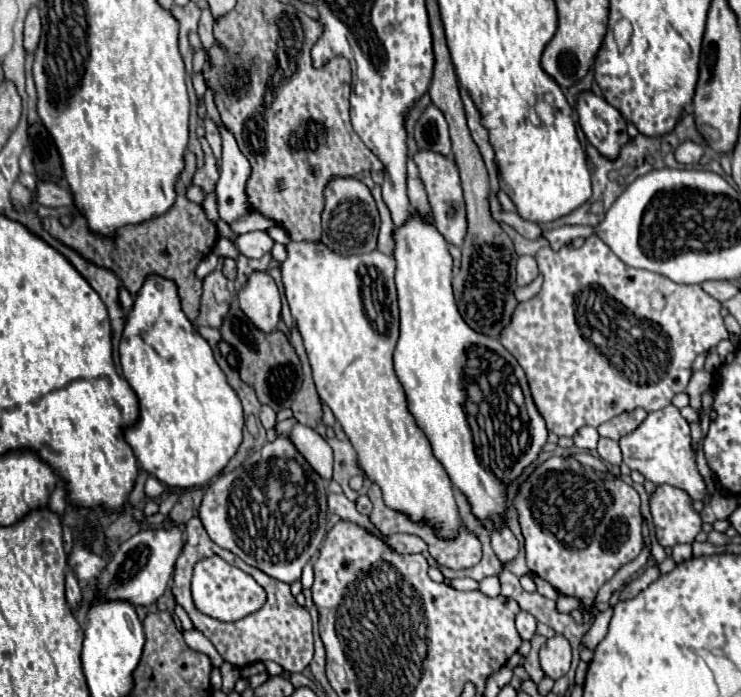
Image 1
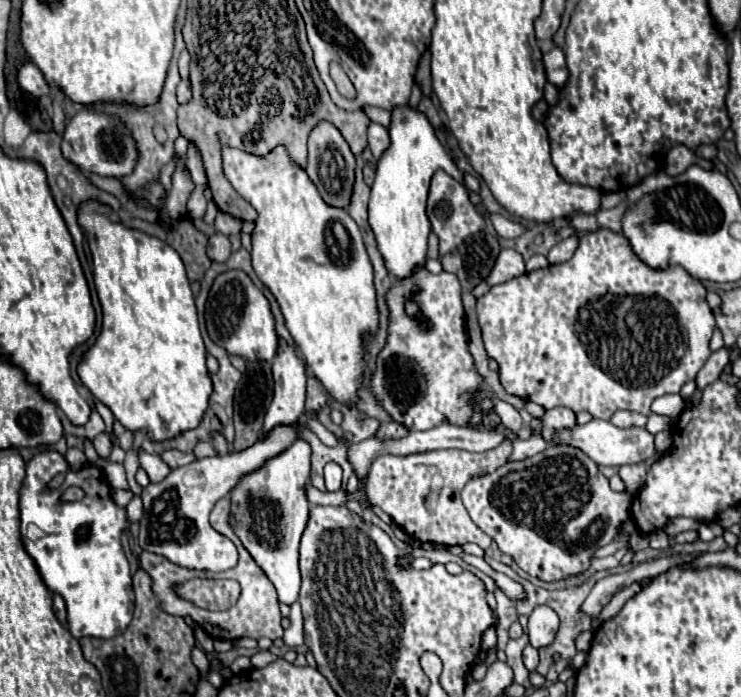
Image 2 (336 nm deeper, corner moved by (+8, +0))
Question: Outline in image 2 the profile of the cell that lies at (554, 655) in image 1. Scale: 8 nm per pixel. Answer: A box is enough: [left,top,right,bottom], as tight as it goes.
[527,605,559,649]

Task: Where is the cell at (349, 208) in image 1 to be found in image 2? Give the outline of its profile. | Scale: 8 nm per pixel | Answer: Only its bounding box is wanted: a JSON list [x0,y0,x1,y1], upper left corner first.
[307,121,355,207]

